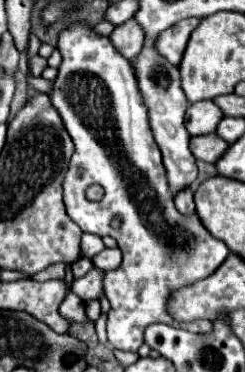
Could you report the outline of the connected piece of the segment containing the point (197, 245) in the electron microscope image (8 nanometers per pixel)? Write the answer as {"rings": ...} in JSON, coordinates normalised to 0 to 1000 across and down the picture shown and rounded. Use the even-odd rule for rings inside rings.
{"rings":[[[306,65],[282,81],[241,91],[233,118],[257,161],[241,177],[233,210],[208,220],[216,237],[200,247],[208,280],[241,301],[282,366],[306,387],[306,414],[290,419],[282,457],[257,489],[257,538],[282,586],[339,618],[371,629],[445,629],[478,645],[502,704],[469,731],[429,737],[429,796],[453,812],[453,833],[437,844],[437,903],[461,935],[559,946],[584,925],[584,887],[608,871],[665,866],[690,876],[739,876],[788,898],[853,898],[869,871],[853,860],[796,860],[796,866],[706,866],[682,844],[673,817],[706,769],[755,769],[788,753],[820,753],[861,742],[935,688],[935,667],[902,651],[861,640],[861,629],[812,602],[804,586],[747,586],[706,548],[706,527],[682,505],[673,452],[657,435],[657,409],[616,366],[600,290],[567,258],[543,177],[510,161],[445,113],[445,102],[388,97],[371,70]],[[412,495],[429,505],[429,527],[412,543],[363,543],[347,527],[355,500]],[[453,581],[494,581],[494,613],[461,618],[445,608]]]}

